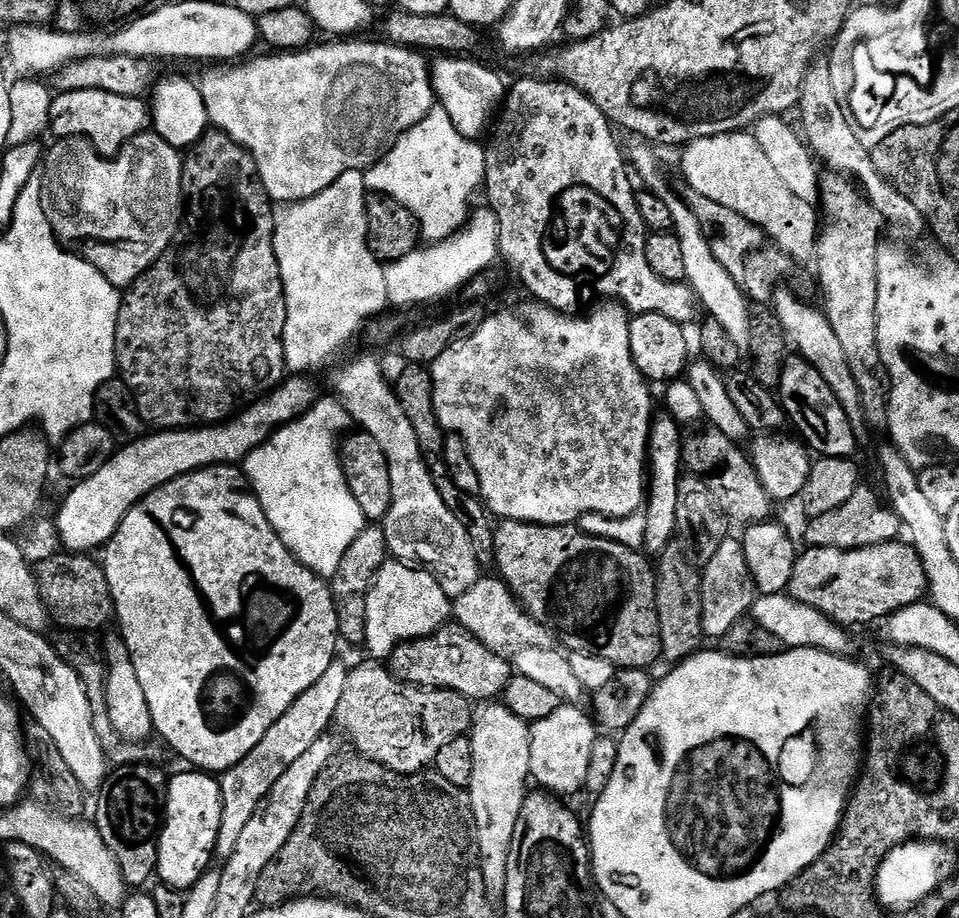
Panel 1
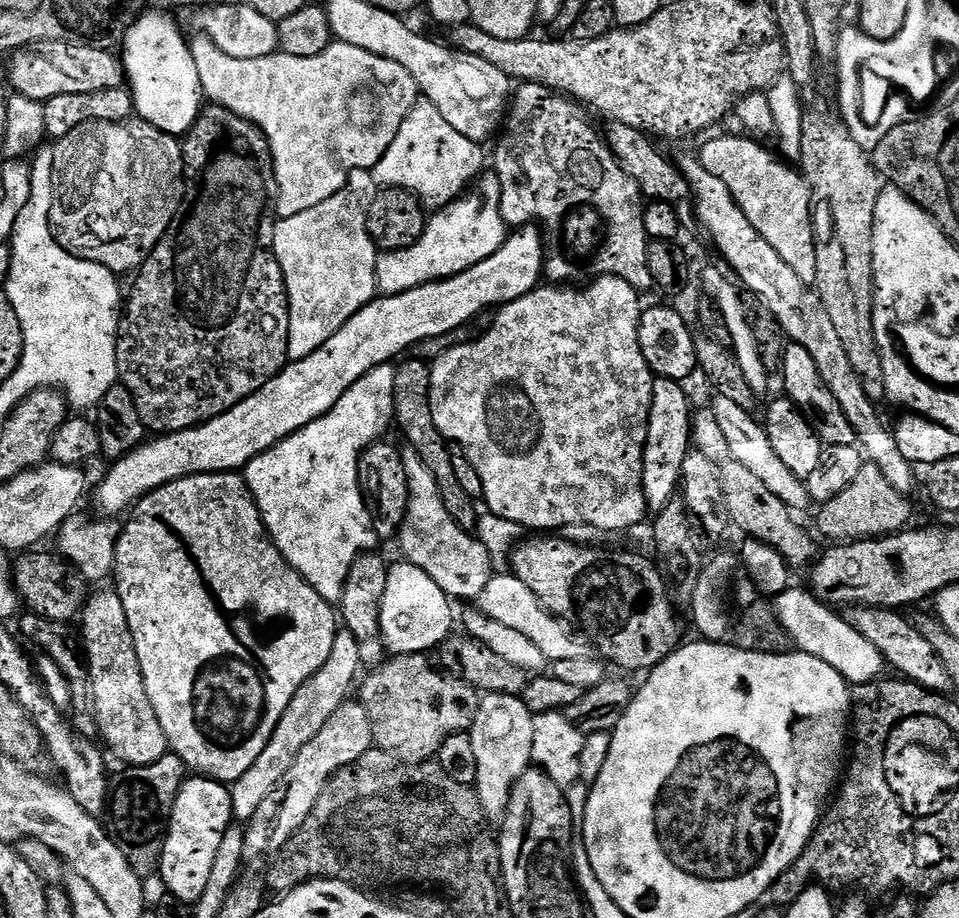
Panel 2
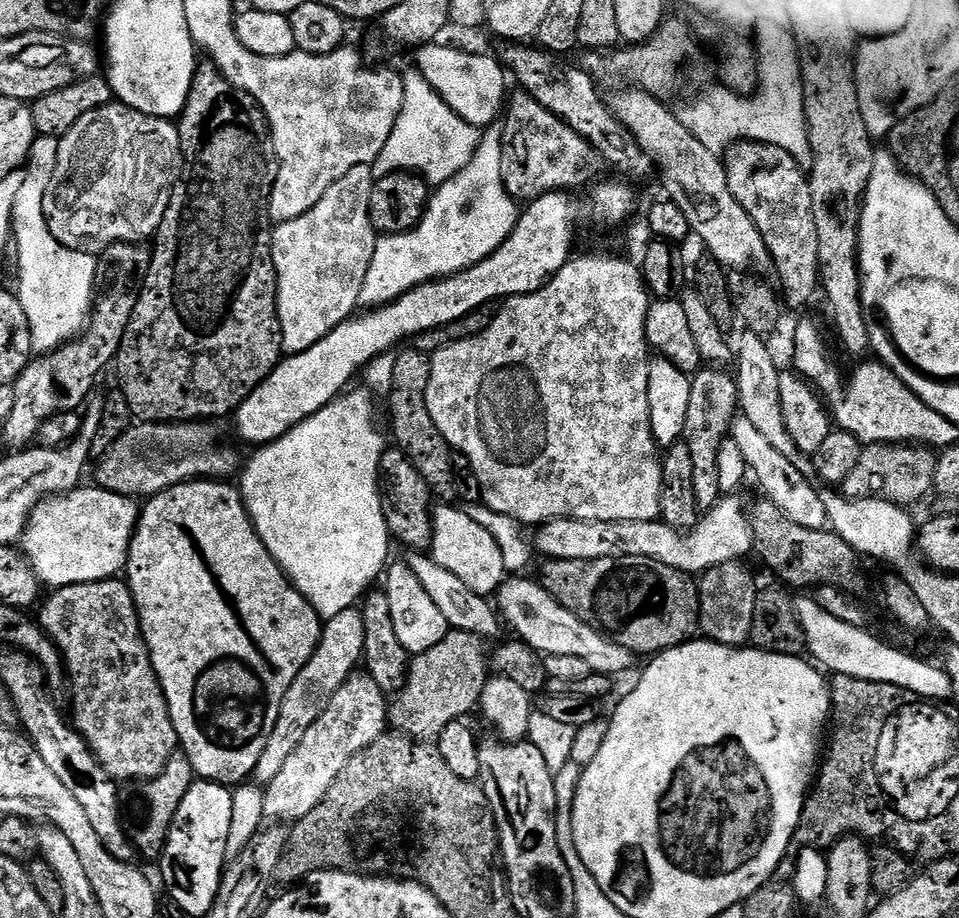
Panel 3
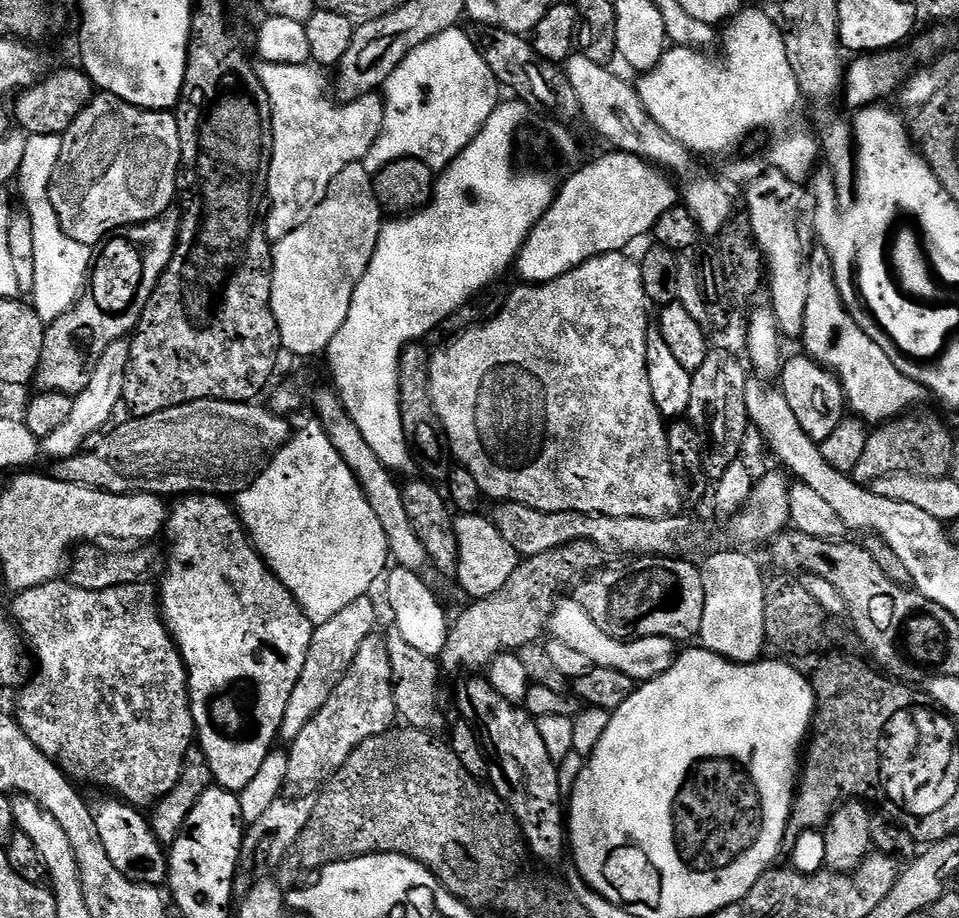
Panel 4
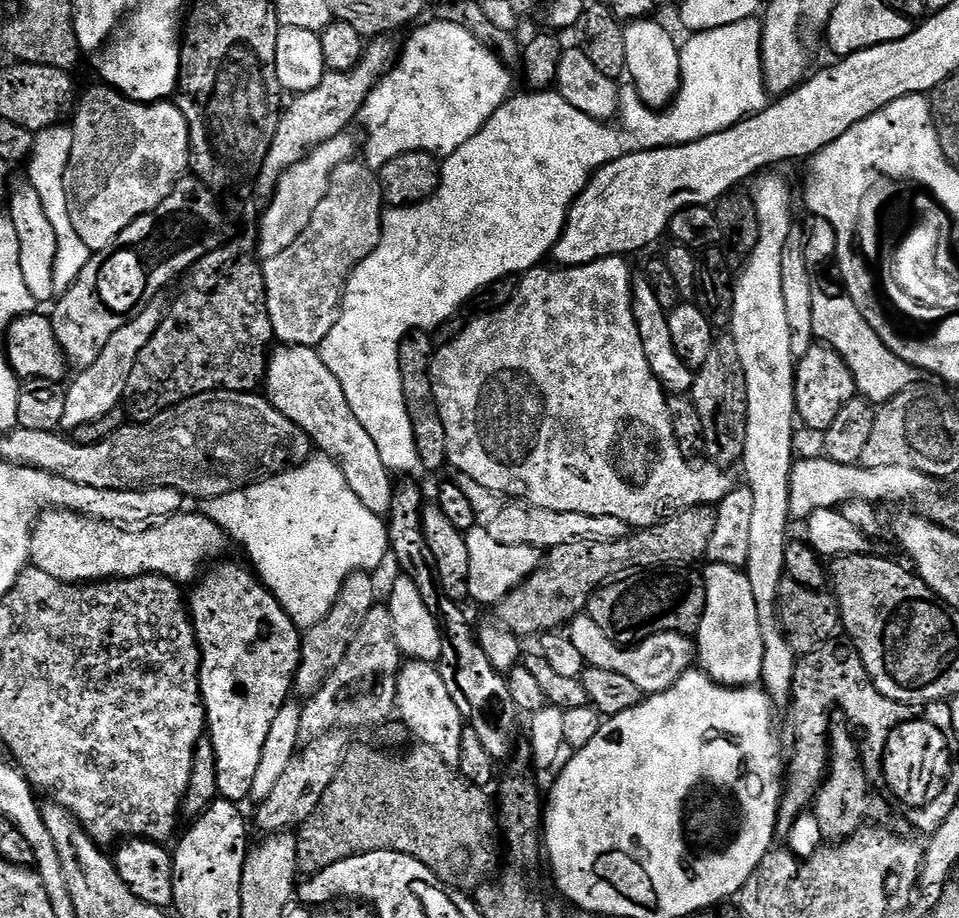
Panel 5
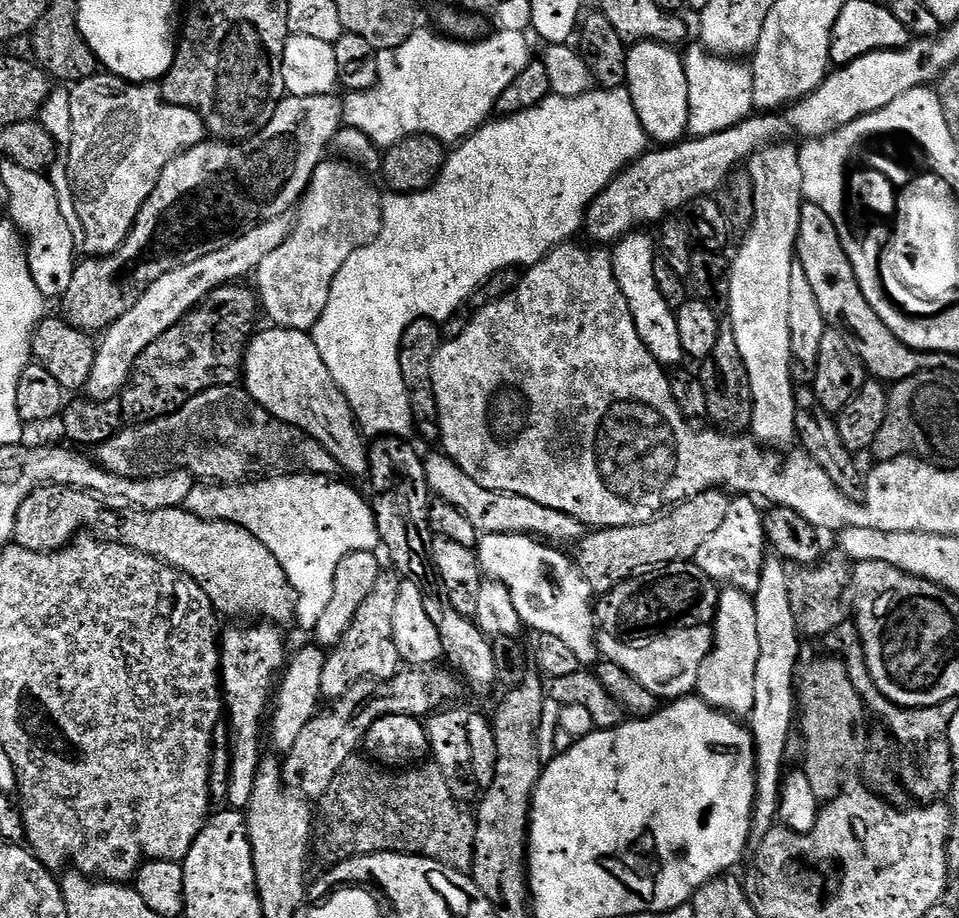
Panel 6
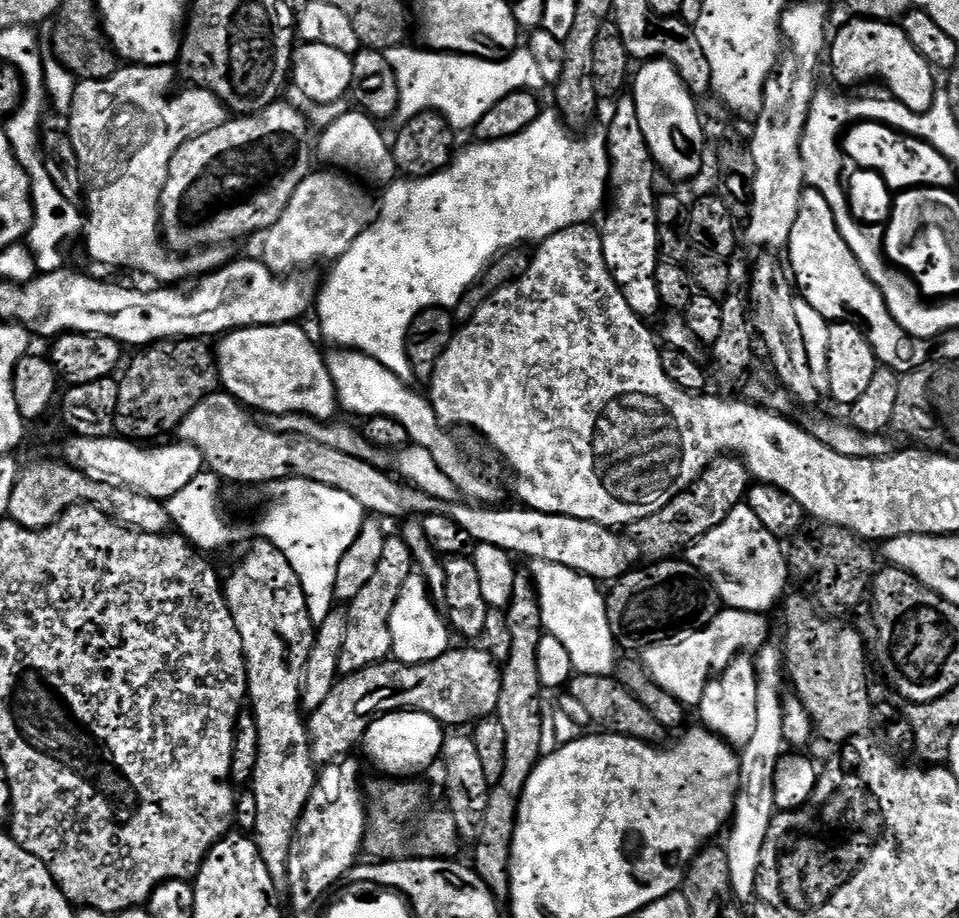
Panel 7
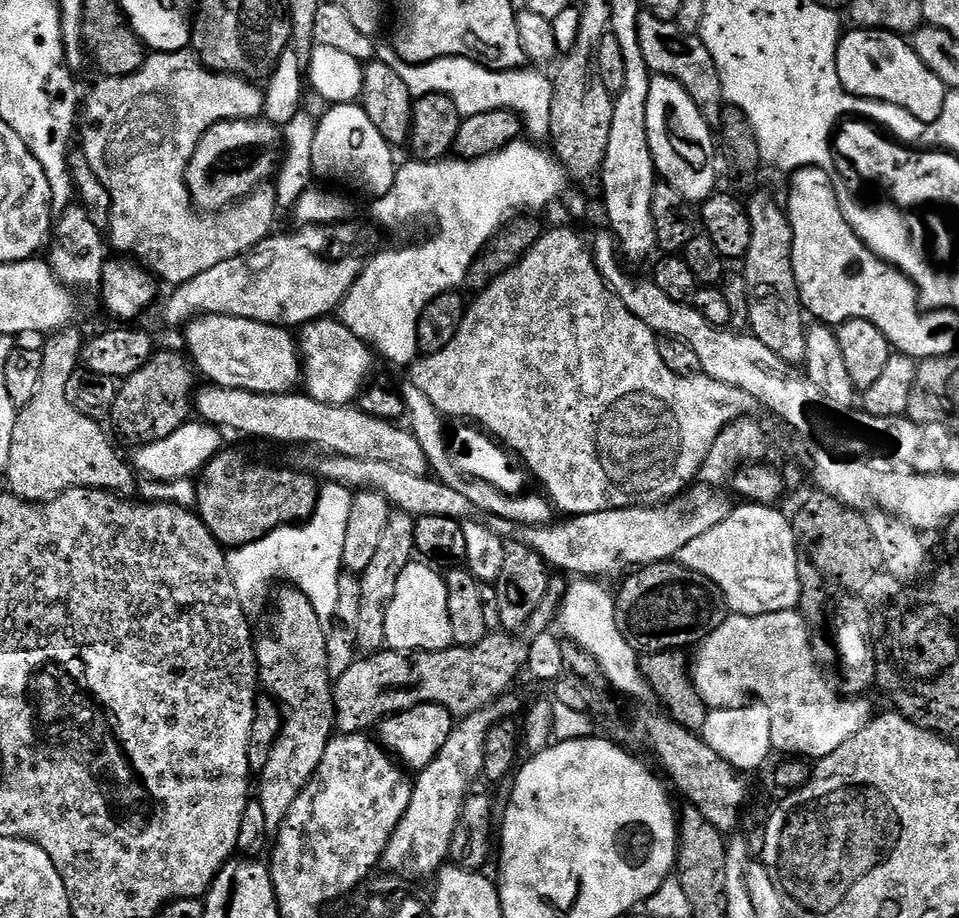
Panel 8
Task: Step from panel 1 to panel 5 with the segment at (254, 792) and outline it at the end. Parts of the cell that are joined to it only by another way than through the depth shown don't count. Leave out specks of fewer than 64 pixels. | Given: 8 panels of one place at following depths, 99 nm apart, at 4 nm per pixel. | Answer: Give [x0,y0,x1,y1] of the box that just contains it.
[294,572,378,697]

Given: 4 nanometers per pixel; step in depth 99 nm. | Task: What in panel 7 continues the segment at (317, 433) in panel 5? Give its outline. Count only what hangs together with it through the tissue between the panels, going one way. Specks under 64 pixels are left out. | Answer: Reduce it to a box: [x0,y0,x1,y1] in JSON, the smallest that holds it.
[215,323,338,421]

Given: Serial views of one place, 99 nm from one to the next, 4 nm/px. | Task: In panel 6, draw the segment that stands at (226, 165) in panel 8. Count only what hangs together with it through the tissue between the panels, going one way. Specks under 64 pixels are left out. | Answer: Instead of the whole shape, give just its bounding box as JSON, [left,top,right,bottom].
[62,95,343,333]

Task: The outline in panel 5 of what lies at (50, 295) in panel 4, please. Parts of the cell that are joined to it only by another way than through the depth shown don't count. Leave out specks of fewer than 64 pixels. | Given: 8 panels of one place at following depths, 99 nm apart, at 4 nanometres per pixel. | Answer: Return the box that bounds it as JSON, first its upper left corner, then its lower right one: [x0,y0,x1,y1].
[27,123,92,294]

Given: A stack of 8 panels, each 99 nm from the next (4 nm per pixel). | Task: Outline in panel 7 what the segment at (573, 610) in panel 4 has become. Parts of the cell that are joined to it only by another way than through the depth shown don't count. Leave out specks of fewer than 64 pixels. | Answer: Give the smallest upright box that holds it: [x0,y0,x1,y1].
[642,607,769,706]

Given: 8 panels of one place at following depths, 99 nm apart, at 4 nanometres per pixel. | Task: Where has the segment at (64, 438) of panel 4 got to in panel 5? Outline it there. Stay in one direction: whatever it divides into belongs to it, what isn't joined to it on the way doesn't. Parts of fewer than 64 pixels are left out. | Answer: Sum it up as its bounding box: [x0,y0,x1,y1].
[63,302,165,430]

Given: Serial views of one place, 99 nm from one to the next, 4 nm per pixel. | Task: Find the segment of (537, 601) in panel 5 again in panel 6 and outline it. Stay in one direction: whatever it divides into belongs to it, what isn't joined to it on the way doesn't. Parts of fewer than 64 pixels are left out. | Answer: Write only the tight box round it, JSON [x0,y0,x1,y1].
[574,488,733,594]

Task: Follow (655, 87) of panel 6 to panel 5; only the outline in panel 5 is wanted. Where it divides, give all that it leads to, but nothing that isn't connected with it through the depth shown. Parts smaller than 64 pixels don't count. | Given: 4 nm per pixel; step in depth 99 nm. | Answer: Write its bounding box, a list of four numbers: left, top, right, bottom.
[624,18,681,110]

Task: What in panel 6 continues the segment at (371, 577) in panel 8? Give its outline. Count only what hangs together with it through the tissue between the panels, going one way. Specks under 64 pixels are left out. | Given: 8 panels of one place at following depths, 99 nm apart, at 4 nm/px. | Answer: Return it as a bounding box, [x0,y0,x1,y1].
[320,571,402,702]

